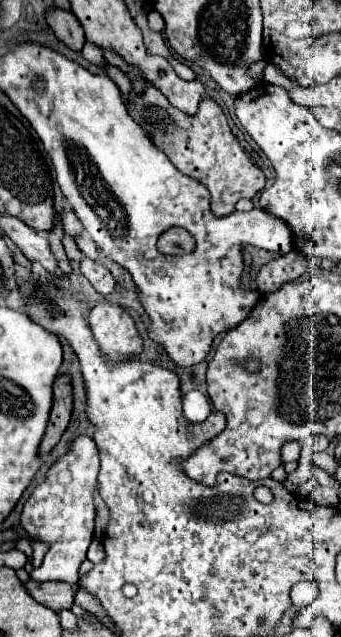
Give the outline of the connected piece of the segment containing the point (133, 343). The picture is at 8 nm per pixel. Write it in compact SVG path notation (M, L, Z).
M101 302L91 310L89 324L97 338L101 352L111 360L125 360L139 356L143 340L137 332L135 320L113 302Z

